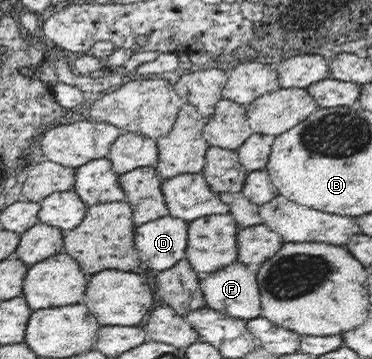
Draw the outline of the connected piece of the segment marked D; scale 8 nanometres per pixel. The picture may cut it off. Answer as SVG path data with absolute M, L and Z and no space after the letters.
M159 218L135 230L135 248L149 268L171 268L185 258L188 222L180 218Z

